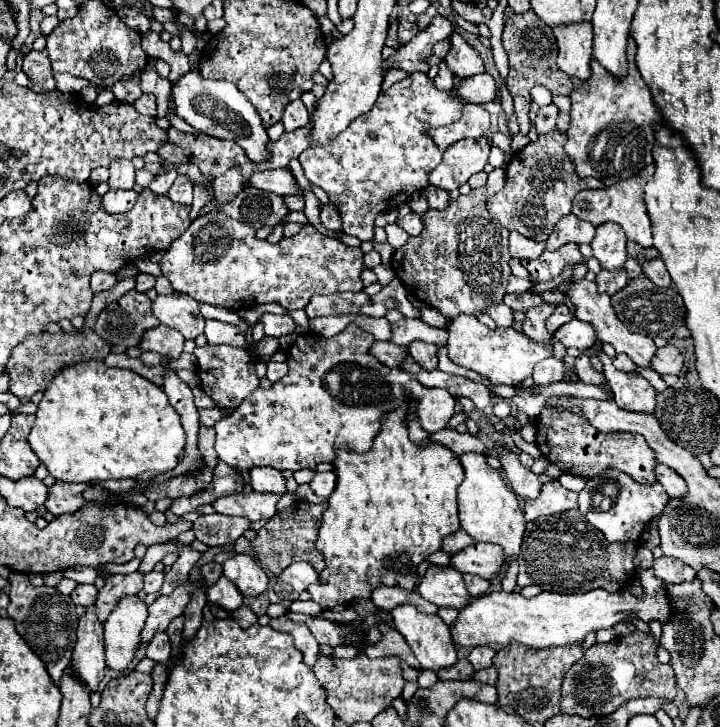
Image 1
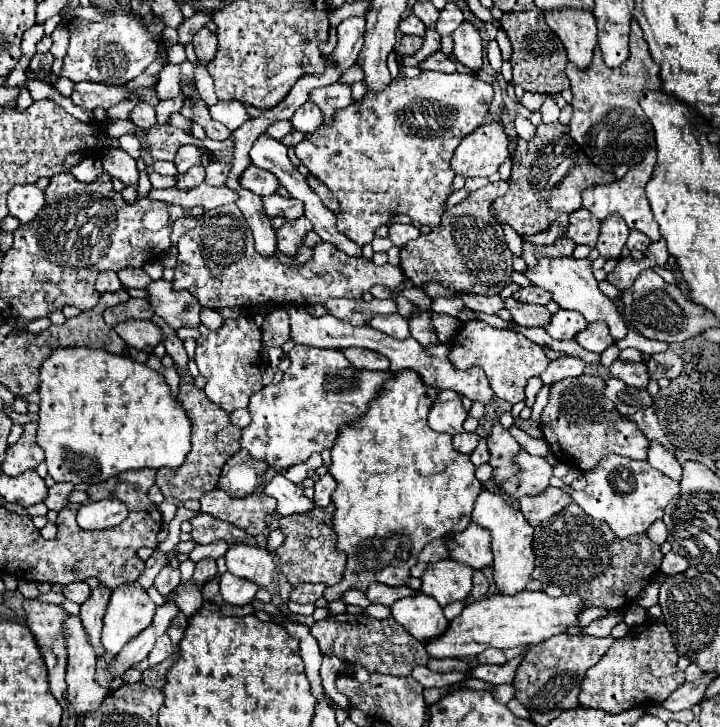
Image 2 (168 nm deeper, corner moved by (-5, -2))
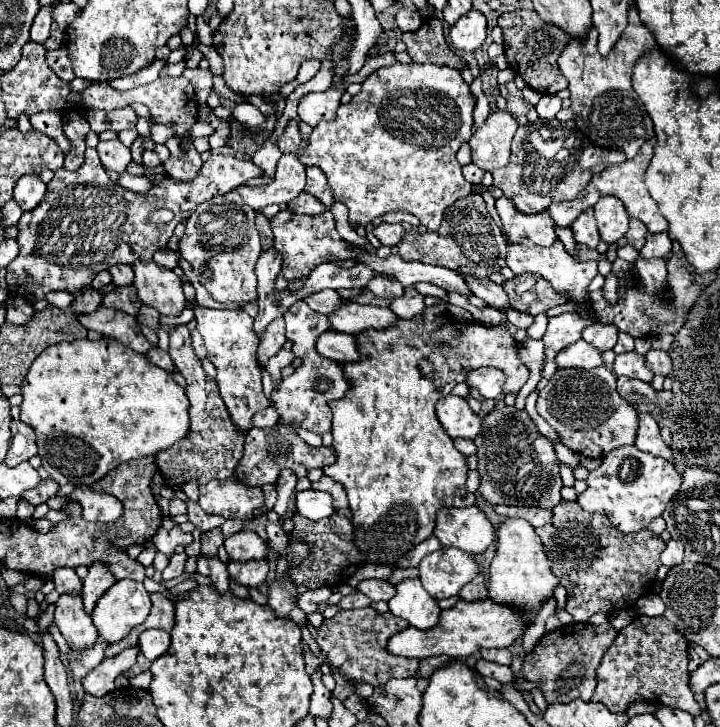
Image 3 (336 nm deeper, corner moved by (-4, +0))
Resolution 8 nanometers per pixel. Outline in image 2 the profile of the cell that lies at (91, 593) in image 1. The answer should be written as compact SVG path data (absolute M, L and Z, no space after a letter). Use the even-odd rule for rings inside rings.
M69 583L63 587L61 593L65 595L65 599L71 599L71 601L83 605L87 601L87 597L91 595L91 589L87 583Z

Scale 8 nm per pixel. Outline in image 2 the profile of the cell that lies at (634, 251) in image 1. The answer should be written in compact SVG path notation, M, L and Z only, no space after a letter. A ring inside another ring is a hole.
M631 231L629 233L629 239L627 239L627 249L639 249L639 251L645 251L647 245L649 245L649 237L641 231Z

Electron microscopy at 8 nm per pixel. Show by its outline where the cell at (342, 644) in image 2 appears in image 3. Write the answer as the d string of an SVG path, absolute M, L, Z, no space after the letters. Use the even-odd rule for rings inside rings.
M372 607L366 609L352 609L352 611L338 611L332 619L324 619L316 631L316 641L320 649L328 655L330 663L340 669L352 681L366 681L374 687L384 685L392 677L414 677L420 661L418 659L402 659L400 655L390 655L386 651L388 639L402 631L408 623L388 613L376 613Z

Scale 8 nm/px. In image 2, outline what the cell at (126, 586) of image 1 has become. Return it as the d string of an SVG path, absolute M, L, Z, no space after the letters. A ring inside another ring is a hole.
M153 551L153 555L147 559L147 567L143 571L143 575L139 577L139 583L143 589L149 589L157 577L157 573L167 565L167 553L163 551Z

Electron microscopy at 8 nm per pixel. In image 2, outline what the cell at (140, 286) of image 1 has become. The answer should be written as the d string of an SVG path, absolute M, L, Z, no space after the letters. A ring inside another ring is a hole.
M127 267L127 269L121 269L119 273L119 279L125 287L135 287L135 289L145 289L149 283L151 283L151 277L143 271L143 269L135 269L135 267Z

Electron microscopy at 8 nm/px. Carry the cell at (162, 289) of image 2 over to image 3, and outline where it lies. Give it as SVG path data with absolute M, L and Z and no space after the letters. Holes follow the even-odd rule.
M138 261L132 267L136 273L134 287L144 305L154 307L158 313L168 317L178 317L184 311L186 297L182 281L174 271L158 267L154 261Z

